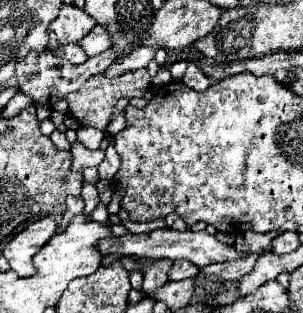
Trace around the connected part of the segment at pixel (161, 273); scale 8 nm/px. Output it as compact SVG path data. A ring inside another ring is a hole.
M159 260L157 264L153 264L149 268L141 268L141 272L143 272L143 292L145 294L151 296L151 292L159 290L169 280L167 270L171 268L171 264L173 264L171 260Z

